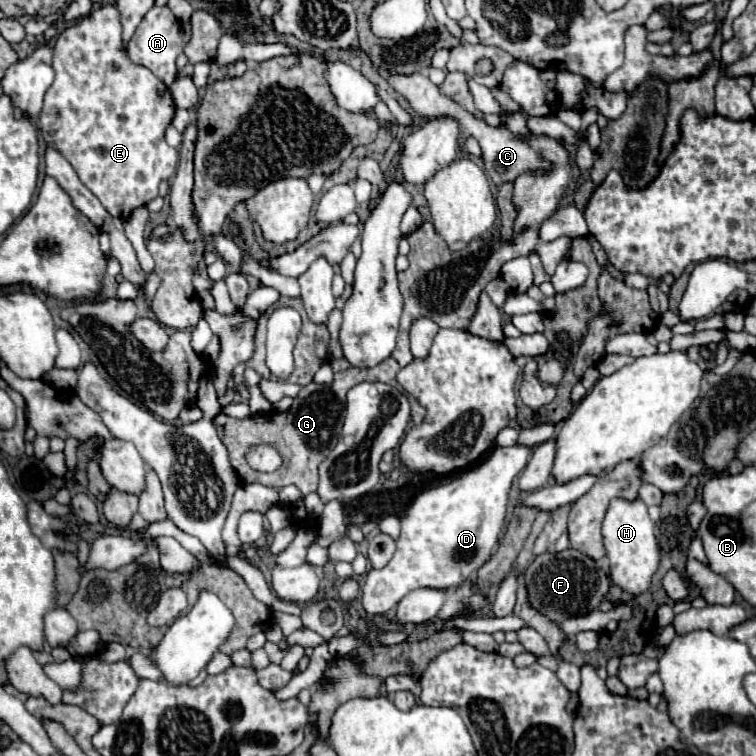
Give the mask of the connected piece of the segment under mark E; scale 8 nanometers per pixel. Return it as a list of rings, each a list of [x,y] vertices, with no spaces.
[[[103,3],[99,9],[81,17],[75,25],[67,27],[55,41],[53,51],[55,81],[45,93],[45,103],[37,121],[47,147],[57,147],[61,155],[71,163],[81,183],[95,193],[103,207],[119,219],[127,219],[133,209],[147,205],[157,197],[161,181],[169,181],[175,175],[179,153],[165,143],[165,129],[169,127],[175,103],[161,79],[147,67],[133,63],[123,45],[121,15],[115,5]]]

